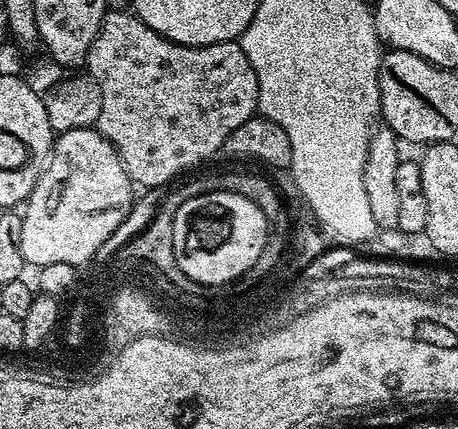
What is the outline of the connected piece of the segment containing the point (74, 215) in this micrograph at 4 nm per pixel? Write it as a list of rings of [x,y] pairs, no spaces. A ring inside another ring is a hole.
[[[97,129],[61,132],[54,140],[46,168],[24,204],[20,249],[27,264],[37,269],[64,261],[64,265],[78,269],[81,263],[90,263],[100,245],[125,221],[135,200],[135,184],[131,183],[118,150]]]

